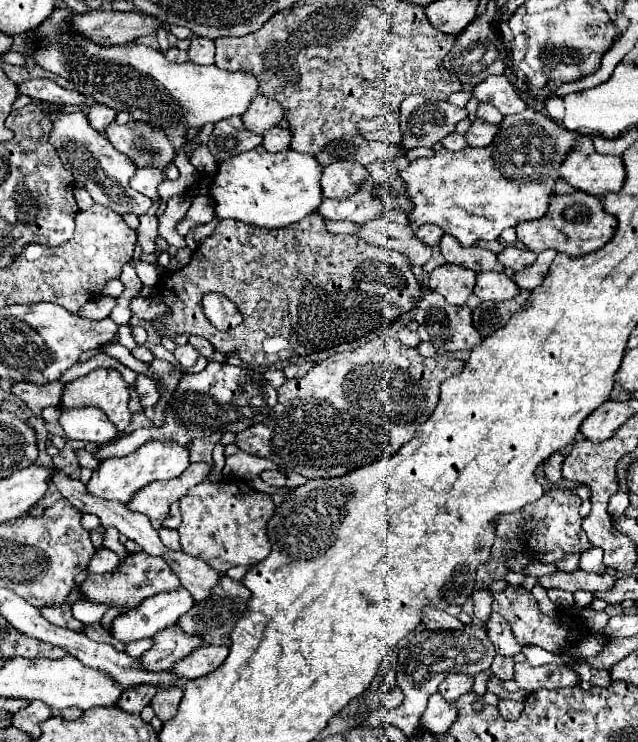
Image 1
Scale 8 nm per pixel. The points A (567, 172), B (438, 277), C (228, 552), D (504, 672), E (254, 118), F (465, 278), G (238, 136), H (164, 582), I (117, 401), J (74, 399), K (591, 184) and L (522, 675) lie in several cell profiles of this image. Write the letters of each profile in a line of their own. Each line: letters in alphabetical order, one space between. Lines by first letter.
A K
B F
C
D
E
G
H
I J
L

